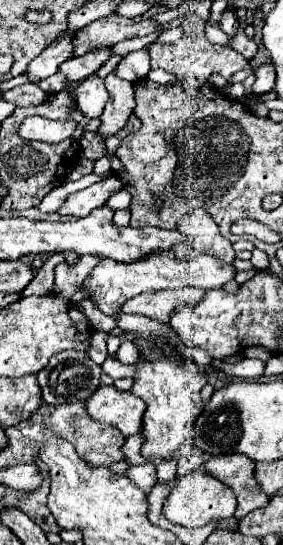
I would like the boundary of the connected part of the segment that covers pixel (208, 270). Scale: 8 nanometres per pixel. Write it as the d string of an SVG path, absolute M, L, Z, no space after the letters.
M154 253L138 263L118 263L112 259L102 259L92 273L86 277L84 287L92 293L92 299L98 301L98 309L110 317L118 317L122 313L122 305L144 293L144 291L160 291L160 289L184 289L184 287L200 287L200 289L222 289L224 283L234 279L236 269L228 263L216 261L214 257L200 255L190 261L176 261L172 253Z

